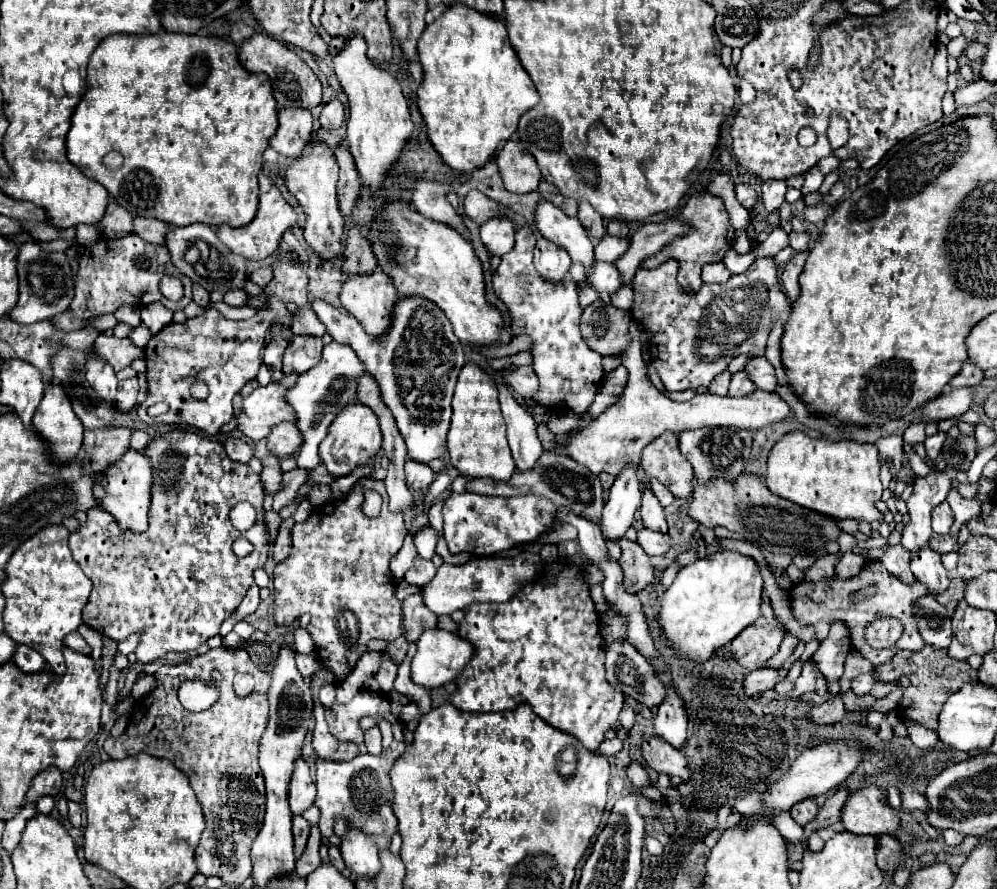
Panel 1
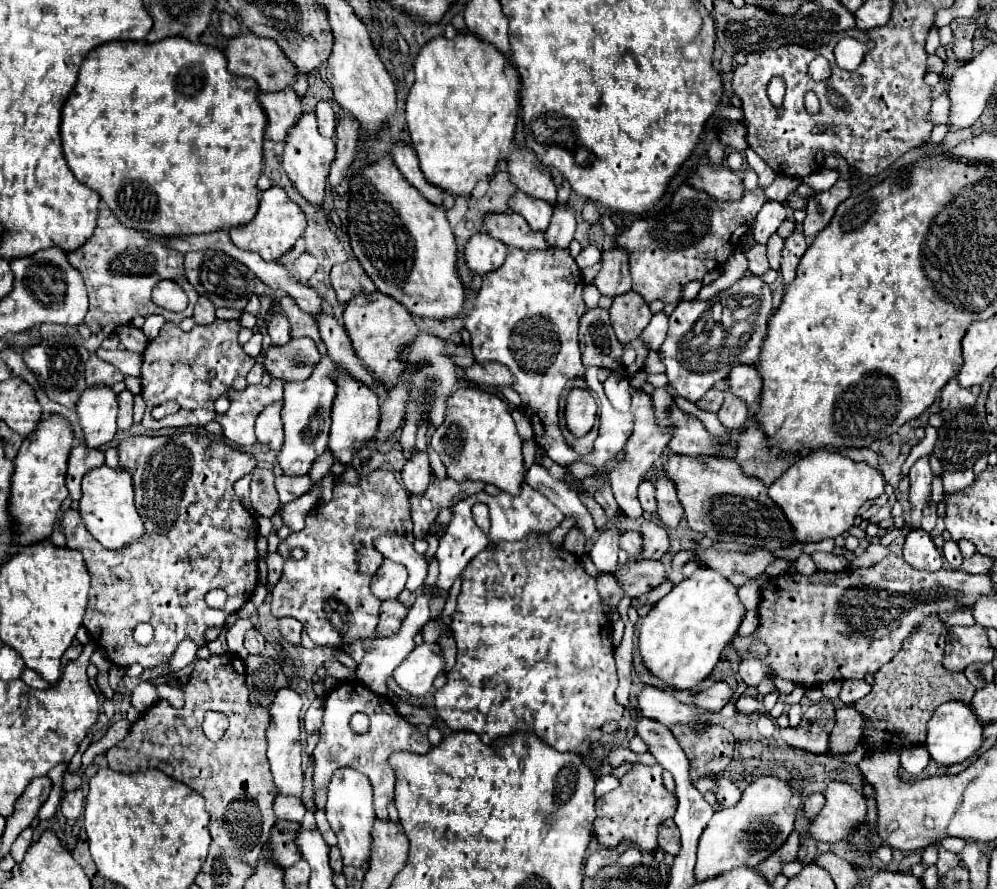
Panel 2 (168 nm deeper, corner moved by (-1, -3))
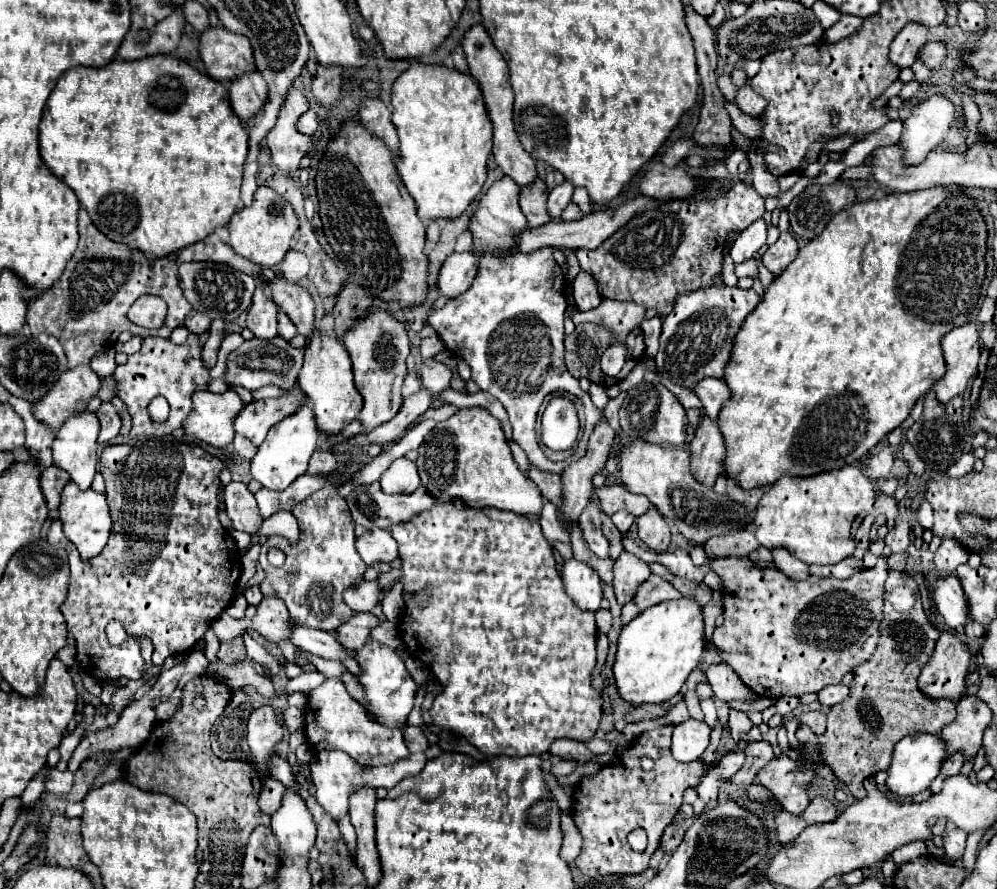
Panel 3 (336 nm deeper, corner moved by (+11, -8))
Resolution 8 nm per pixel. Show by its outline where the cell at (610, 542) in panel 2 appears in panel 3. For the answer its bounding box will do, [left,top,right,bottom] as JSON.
[563,561,601,611]

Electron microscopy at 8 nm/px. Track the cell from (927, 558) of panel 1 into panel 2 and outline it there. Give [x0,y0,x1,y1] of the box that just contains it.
[903,528,943,572]

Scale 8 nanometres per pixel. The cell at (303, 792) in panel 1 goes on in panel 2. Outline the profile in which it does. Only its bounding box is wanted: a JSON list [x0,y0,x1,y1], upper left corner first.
[265,688,303,796]

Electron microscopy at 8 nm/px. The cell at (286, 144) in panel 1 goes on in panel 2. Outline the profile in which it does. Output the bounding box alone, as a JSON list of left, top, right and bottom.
[257,90,301,142]

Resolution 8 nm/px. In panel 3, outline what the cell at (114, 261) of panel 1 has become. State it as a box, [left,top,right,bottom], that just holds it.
[27,209,191,367]

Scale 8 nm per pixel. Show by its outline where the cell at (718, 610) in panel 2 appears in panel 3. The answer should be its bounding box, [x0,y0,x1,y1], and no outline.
[613,597,705,703]

